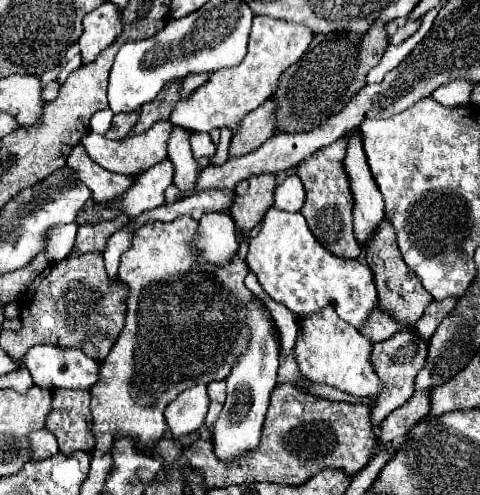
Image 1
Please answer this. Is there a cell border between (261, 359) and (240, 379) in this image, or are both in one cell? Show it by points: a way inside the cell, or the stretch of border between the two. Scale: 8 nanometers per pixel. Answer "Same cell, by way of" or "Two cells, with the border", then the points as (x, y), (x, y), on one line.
Same cell, by way of (249, 367)

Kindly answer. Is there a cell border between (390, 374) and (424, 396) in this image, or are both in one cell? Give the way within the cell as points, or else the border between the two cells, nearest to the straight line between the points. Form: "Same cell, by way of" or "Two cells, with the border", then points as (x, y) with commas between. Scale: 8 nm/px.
Two cells, with the border (377, 430), (381, 426), (381, 422), (392, 411), (407, 403), (415, 391)

